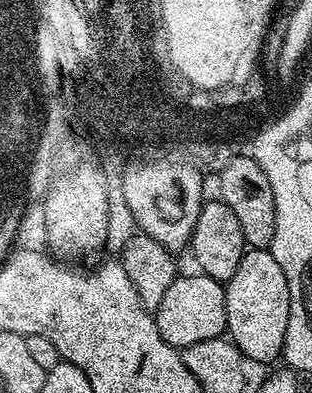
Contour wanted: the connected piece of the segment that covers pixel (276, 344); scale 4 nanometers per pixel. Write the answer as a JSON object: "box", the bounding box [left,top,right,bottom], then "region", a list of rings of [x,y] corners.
{"box":[225,249,291,363],"region":[[[246,249],[243,260],[239,260],[239,268],[235,268],[235,276],[231,276],[225,286],[225,299],[227,334],[242,355],[250,363],[280,359],[285,348],[291,300],[287,276],[283,276],[283,268],[279,268],[273,253],[269,250]]]}

